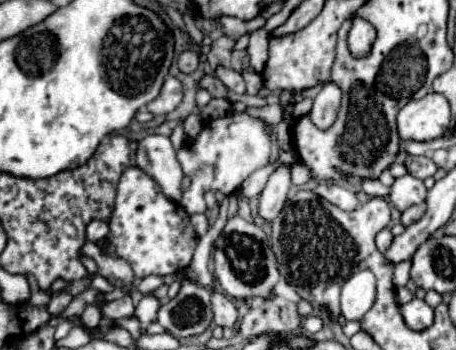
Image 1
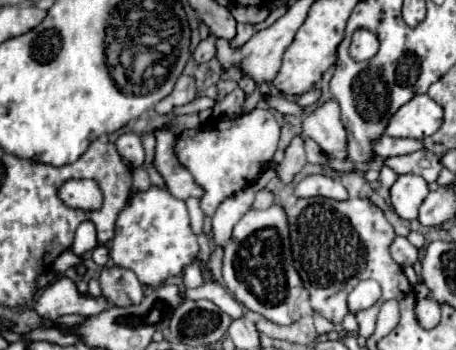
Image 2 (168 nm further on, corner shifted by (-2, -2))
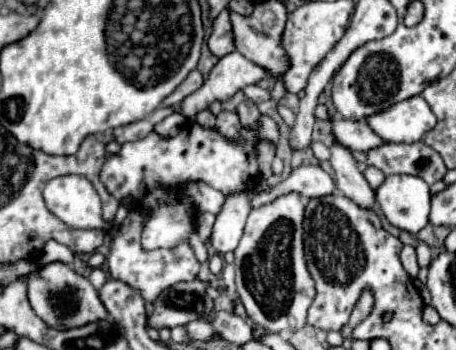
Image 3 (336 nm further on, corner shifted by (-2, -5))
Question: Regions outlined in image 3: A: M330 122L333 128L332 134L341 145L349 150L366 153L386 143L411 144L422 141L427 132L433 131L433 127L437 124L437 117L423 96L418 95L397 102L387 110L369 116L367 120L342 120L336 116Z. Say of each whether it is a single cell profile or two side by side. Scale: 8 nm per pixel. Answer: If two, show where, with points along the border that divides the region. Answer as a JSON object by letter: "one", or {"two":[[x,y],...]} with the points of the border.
{"A":{"two":[[366,120],[366,124],[385,143]]}}

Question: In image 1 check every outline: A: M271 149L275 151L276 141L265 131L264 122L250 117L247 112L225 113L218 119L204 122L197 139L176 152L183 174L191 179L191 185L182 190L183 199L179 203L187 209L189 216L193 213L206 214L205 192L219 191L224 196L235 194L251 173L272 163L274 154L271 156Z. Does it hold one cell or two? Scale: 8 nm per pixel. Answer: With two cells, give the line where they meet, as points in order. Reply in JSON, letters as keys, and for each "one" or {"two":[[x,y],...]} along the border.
{"A":"one"}

